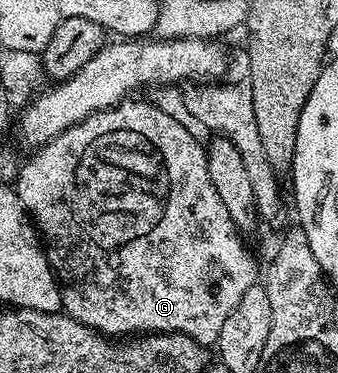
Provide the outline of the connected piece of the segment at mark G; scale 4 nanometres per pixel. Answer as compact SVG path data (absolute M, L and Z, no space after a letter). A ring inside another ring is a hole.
M123 99L117 105L113 105L111 109L102 109L98 113L94 113L90 117L84 118L80 123L76 123L72 127L68 127L60 135L56 135L47 145L39 145L33 150L34 153L26 162L21 162L20 168L16 173L16 188L18 190L18 198L24 203L27 213L30 214L35 226L40 230L40 236L44 242L46 258L49 259L50 265L54 269L54 275L58 279L58 284L62 286L62 309L66 316L76 319L80 323L84 323L89 329L95 329L97 333L105 333L107 337L115 339L125 338L127 335L141 335L143 333L183 333L192 339L196 339L196 343L207 347L214 347L218 344L218 336L224 327L224 323L228 319L228 315L232 315L232 311L236 308L236 303L240 303L240 298L244 295L244 291L248 291L248 287L256 284L260 277L260 265L254 262L252 254L246 250L246 245L243 238L240 236L230 218L225 215L217 215L210 210L210 201L212 205L212 190L210 188L210 180L208 179L208 163L206 162L206 151L201 143L197 142L192 135L188 135L187 131L166 115L156 103L150 105L146 101L134 101L138 99Z

